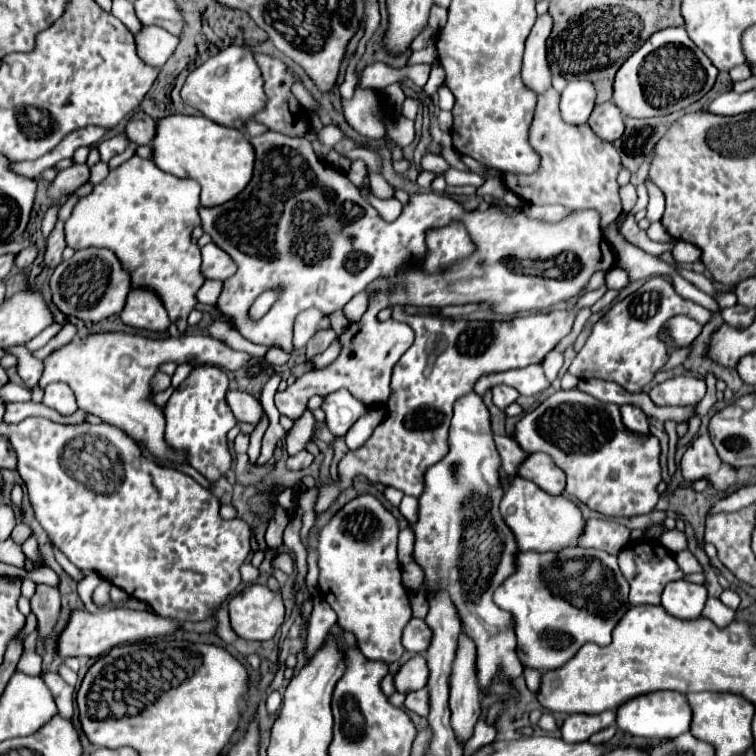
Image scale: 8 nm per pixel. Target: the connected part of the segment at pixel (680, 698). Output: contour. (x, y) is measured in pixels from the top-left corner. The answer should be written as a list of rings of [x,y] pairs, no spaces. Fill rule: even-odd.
[[[678,691],[646,693],[636,699],[630,699],[628,703],[622,703],[616,709],[616,727],[624,733],[628,731],[630,735],[646,737],[646,739],[674,739],[690,729],[690,721],[692,721],[692,711],[684,695]]]

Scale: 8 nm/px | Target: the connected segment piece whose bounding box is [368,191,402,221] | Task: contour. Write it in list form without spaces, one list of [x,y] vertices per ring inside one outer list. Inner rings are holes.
[[[368,191],[368,201],[372,207],[376,207],[376,211],[386,219],[386,221],[394,221],[400,213],[402,213],[402,203],[396,197],[390,199],[378,199],[374,197],[372,191]]]

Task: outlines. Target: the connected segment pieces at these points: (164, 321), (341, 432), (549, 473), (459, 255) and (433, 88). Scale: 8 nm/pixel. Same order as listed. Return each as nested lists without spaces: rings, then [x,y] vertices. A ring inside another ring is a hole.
[[[148,289],[130,291],[126,305],[120,311],[120,319],[124,325],[130,325],[134,329],[148,329],[148,331],[166,331],[170,325],[162,301]]]
[[[344,389],[330,393],[324,399],[322,409],[326,413],[326,427],[336,437],[344,437],[348,429],[358,421],[358,417],[362,417],[368,411],[364,403],[360,403],[356,397],[352,397],[350,391]]]
[[[542,451],[530,453],[528,459],[520,463],[516,475],[540,485],[546,493],[552,493],[552,495],[560,495],[566,487],[564,473],[552,463],[550,455],[544,455]]]
[[[452,223],[448,227],[428,231],[426,245],[428,259],[424,259],[424,269],[428,273],[442,271],[450,263],[472,255],[472,251],[476,249],[462,223]]]
[[[438,62],[431,64],[429,79],[423,87],[423,91],[427,97],[431,97],[438,91],[438,88],[445,81],[445,72]]]

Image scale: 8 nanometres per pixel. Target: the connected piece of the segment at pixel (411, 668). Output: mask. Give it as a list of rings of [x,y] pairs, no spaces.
[[[422,655],[410,657],[394,675],[394,689],[398,693],[410,693],[416,689],[422,689],[428,681],[428,667],[426,659]]]

